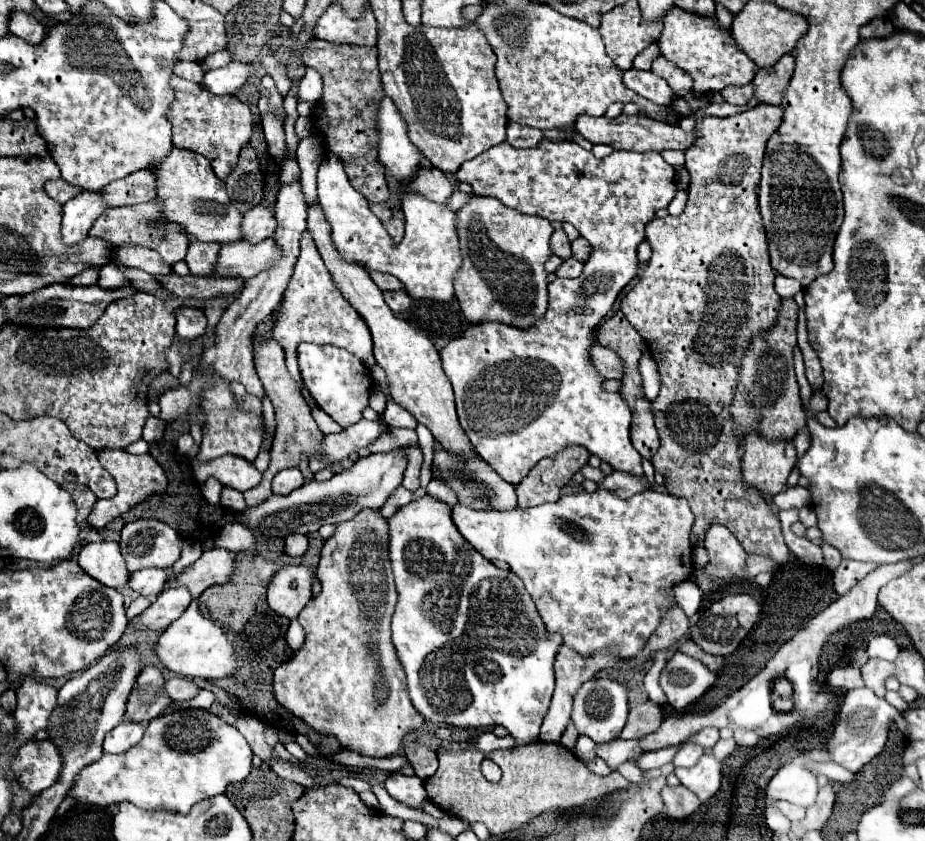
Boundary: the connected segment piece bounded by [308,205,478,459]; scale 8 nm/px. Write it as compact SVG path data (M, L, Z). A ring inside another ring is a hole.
M318 205L308 209L308 229L314 235L314 241L320 249L320 255L324 263L328 265L338 289L342 295L354 305L354 309L364 317L366 325L370 327L372 339L374 339L374 359L384 369L388 385L390 385L390 399L410 411L418 423L426 425L434 439L440 443L440 447L452 455L458 455L460 459L476 459L476 451L466 437L464 429L460 427L456 407L454 407L454 393L452 385L442 369L440 355L434 347L434 343L418 329L414 329L404 319L398 319L390 307L384 303L382 291L376 287L376 283L370 279L370 275L354 265L346 263L338 253L334 251L334 245L330 243L330 227L326 227L326 221L322 219L322 209Z

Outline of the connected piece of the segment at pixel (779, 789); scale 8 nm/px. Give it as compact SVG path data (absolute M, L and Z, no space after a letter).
M796 763L782 765L766 787L766 805L770 801L790 801L796 805L812 805L818 795L816 777Z

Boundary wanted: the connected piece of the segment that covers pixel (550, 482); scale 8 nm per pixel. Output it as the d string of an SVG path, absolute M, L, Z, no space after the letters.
M566 447L560 453L542 459L522 483L518 483L518 507L534 507L560 499L560 489L588 463L586 447Z

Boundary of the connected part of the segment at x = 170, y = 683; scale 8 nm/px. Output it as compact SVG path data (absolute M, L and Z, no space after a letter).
M174 677L174 679L168 679L164 683L164 691L172 701L184 701L184 699L194 697L198 687L186 677Z

